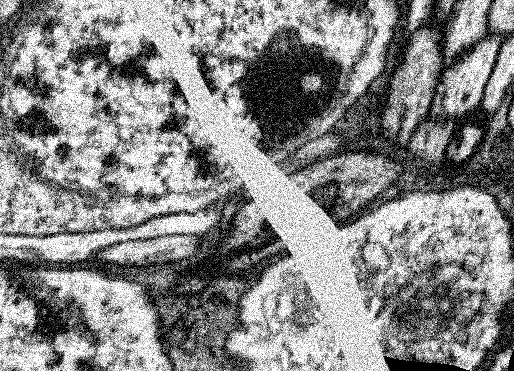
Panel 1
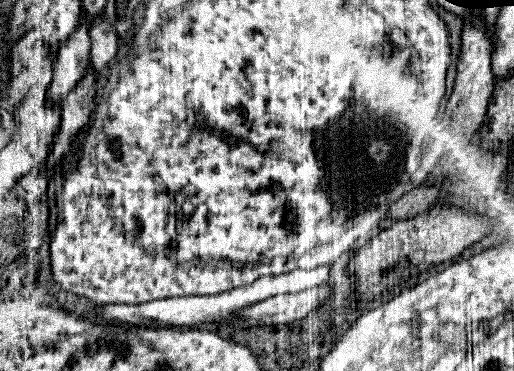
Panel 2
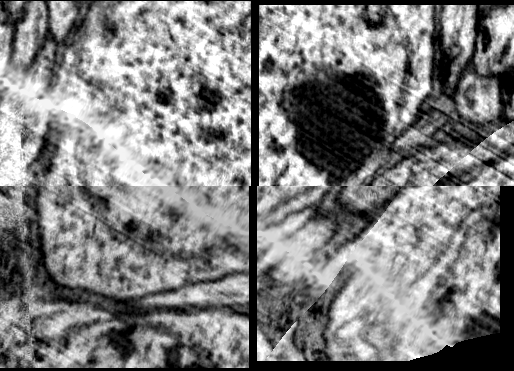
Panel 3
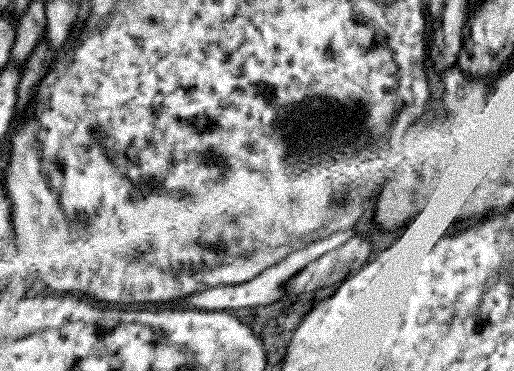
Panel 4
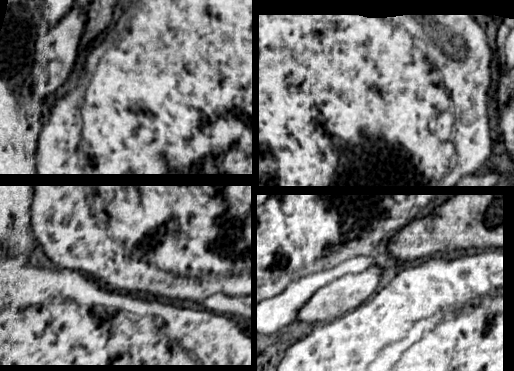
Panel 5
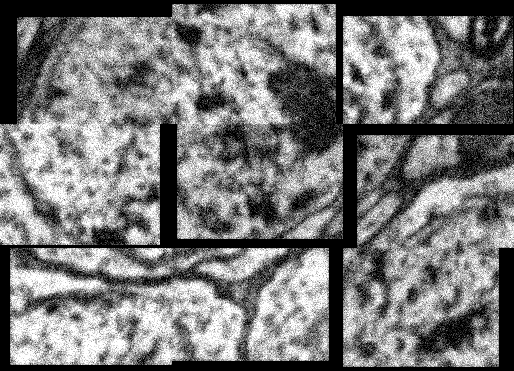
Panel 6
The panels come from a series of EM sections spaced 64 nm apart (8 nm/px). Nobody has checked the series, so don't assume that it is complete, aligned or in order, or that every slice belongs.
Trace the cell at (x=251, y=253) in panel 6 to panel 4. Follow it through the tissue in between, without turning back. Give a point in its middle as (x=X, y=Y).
(x=268, y=287)

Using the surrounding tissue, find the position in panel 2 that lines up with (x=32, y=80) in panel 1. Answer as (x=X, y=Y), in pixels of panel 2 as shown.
(x=129, y=144)

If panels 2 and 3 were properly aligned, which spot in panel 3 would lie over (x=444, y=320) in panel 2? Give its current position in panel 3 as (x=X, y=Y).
(x=445, y=227)

